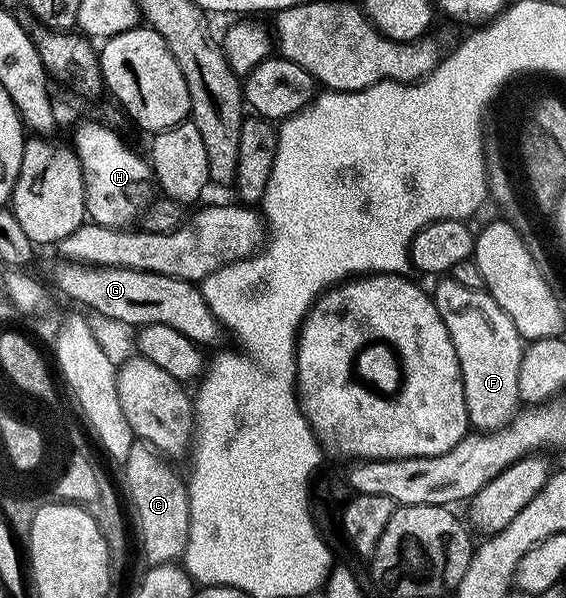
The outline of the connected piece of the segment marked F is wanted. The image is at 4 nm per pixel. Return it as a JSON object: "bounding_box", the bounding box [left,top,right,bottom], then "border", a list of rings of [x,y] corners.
{"bounding_box":[433,276,525,432],"border":[[[449,276],[440,277],[436,282],[439,283],[433,289],[435,307],[441,320],[445,320],[445,328],[449,328],[457,352],[468,423],[479,432],[500,430],[521,409],[517,372],[521,372],[525,340],[486,289],[464,288]]]}

